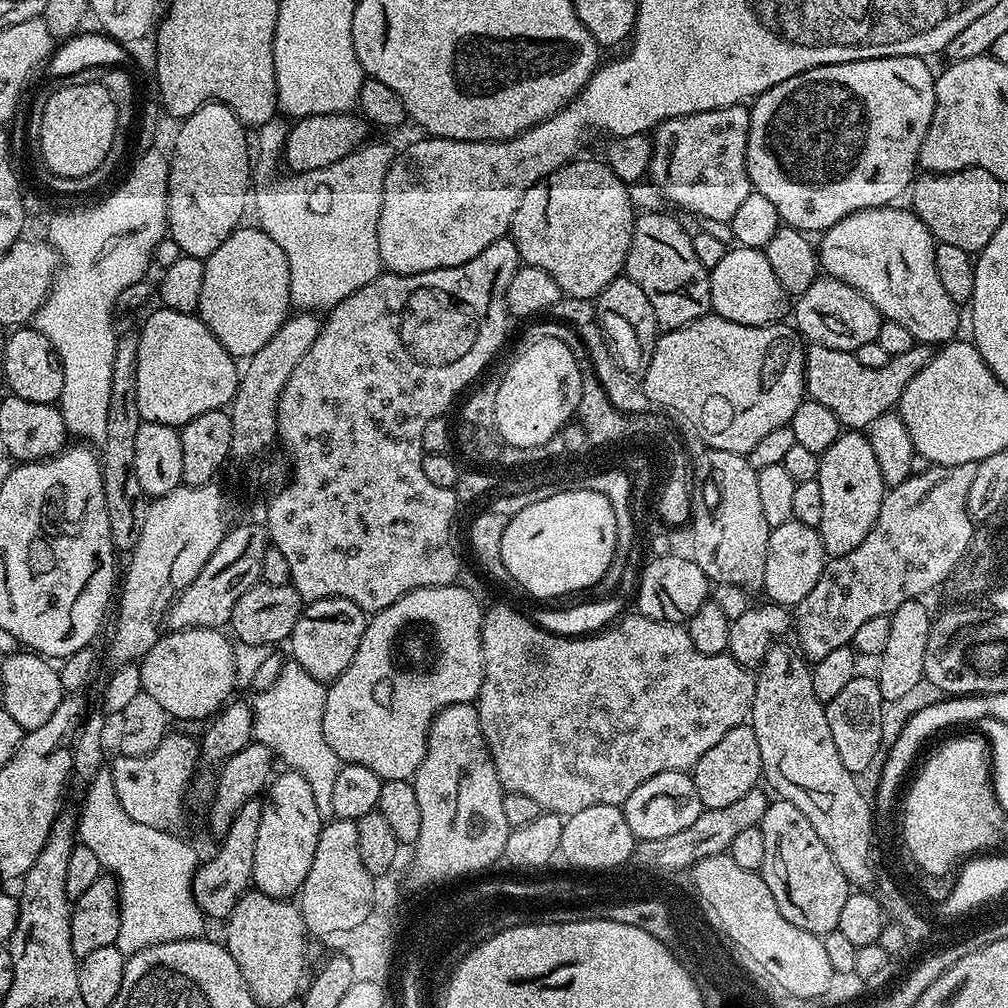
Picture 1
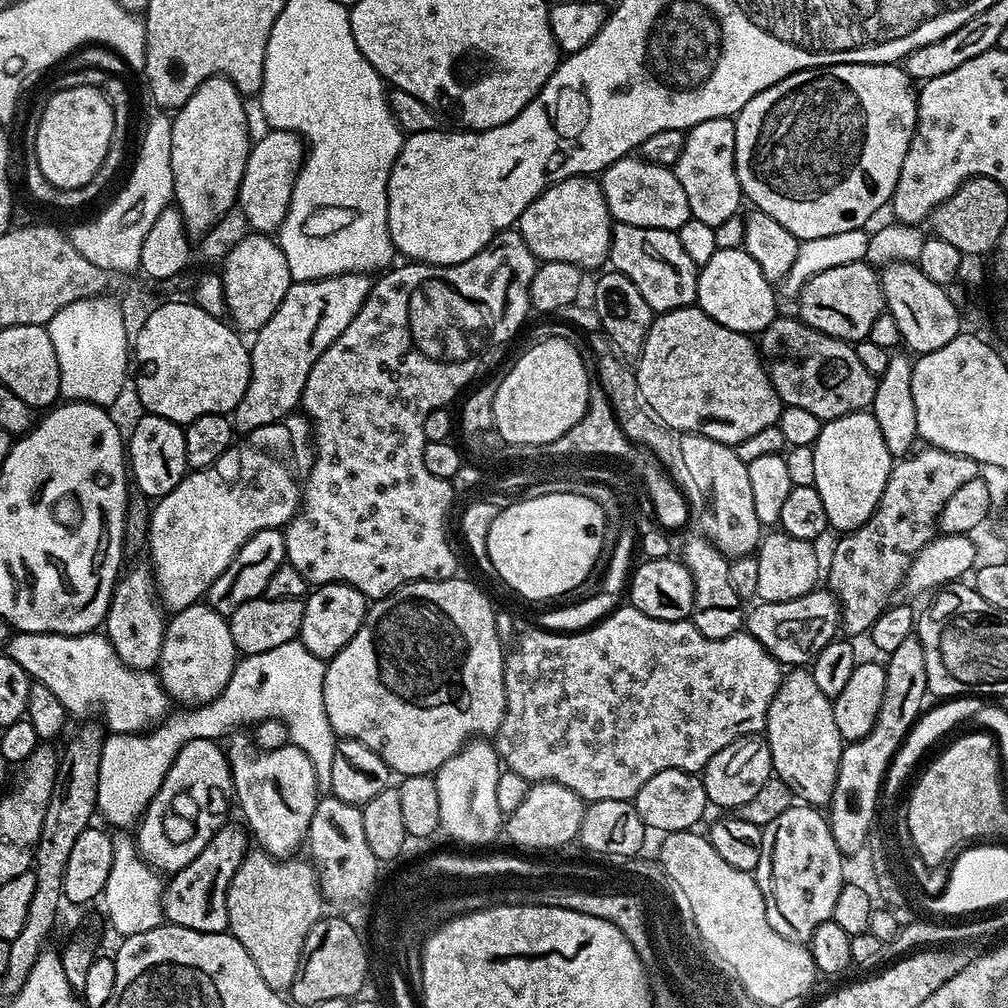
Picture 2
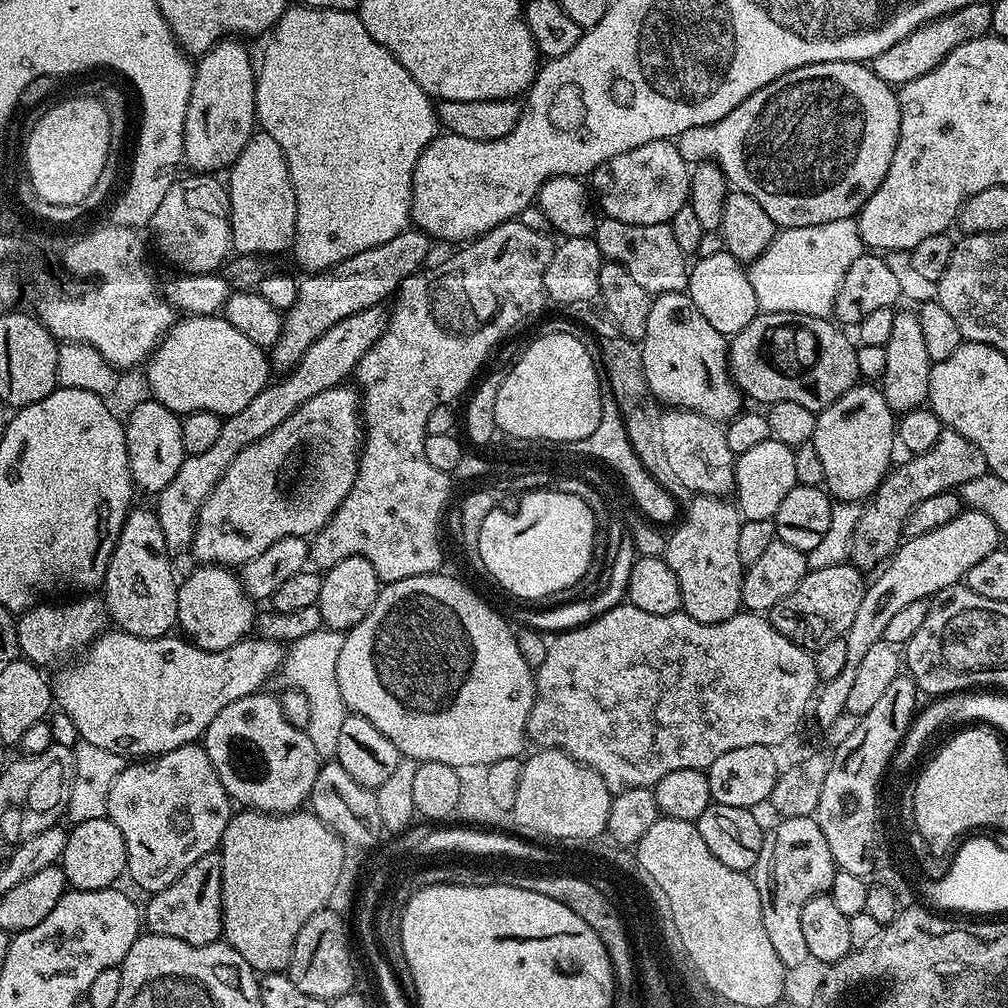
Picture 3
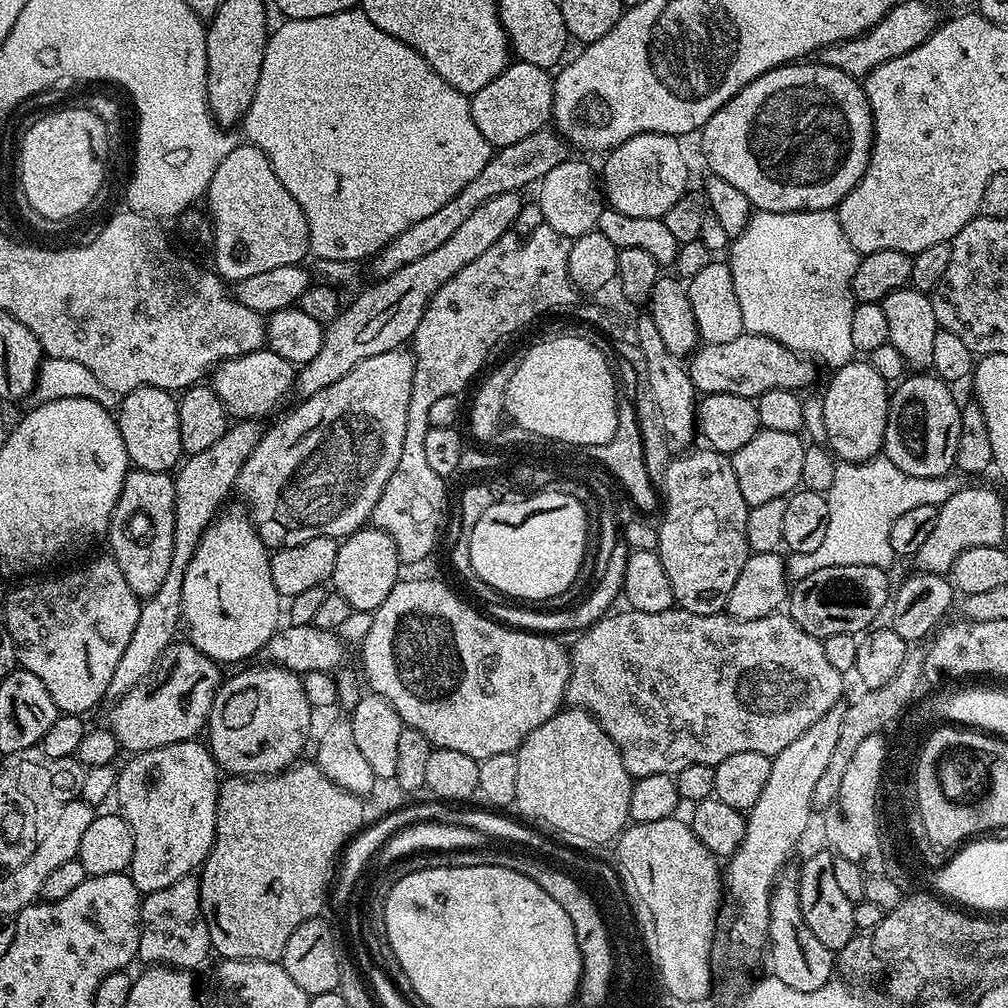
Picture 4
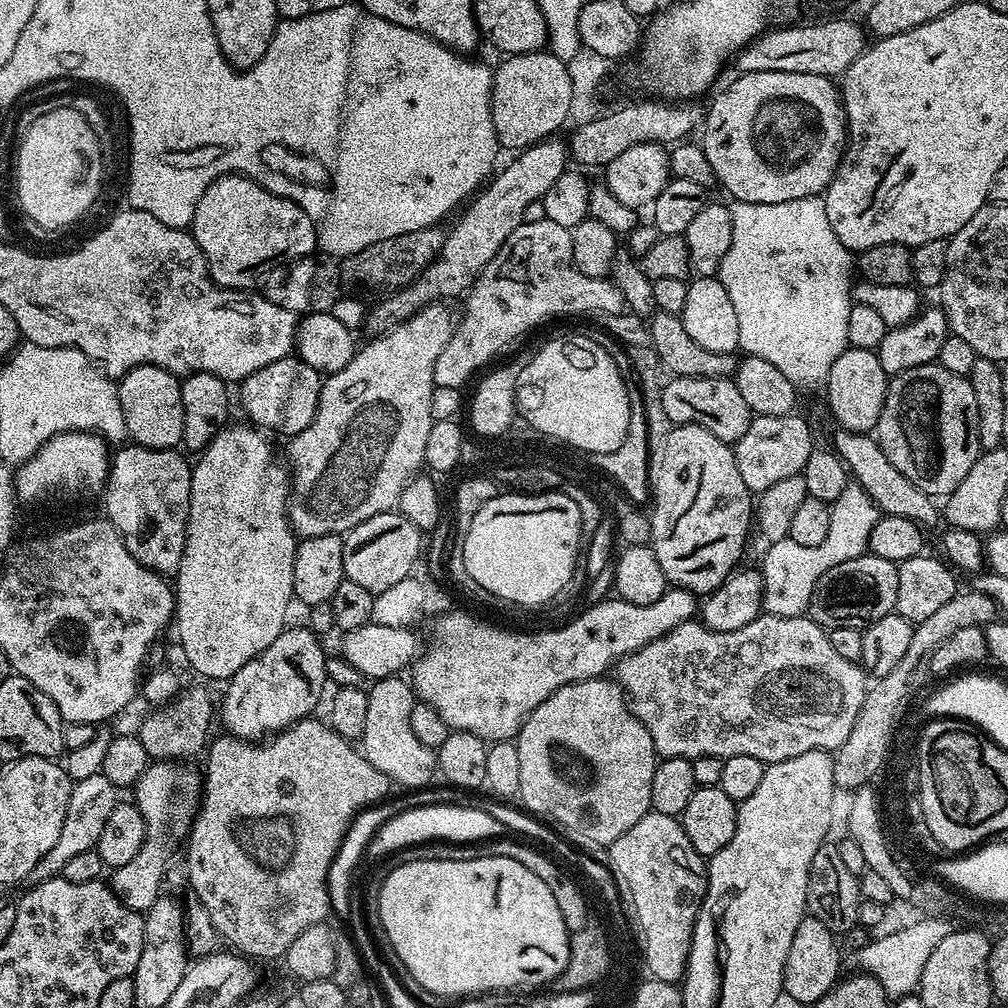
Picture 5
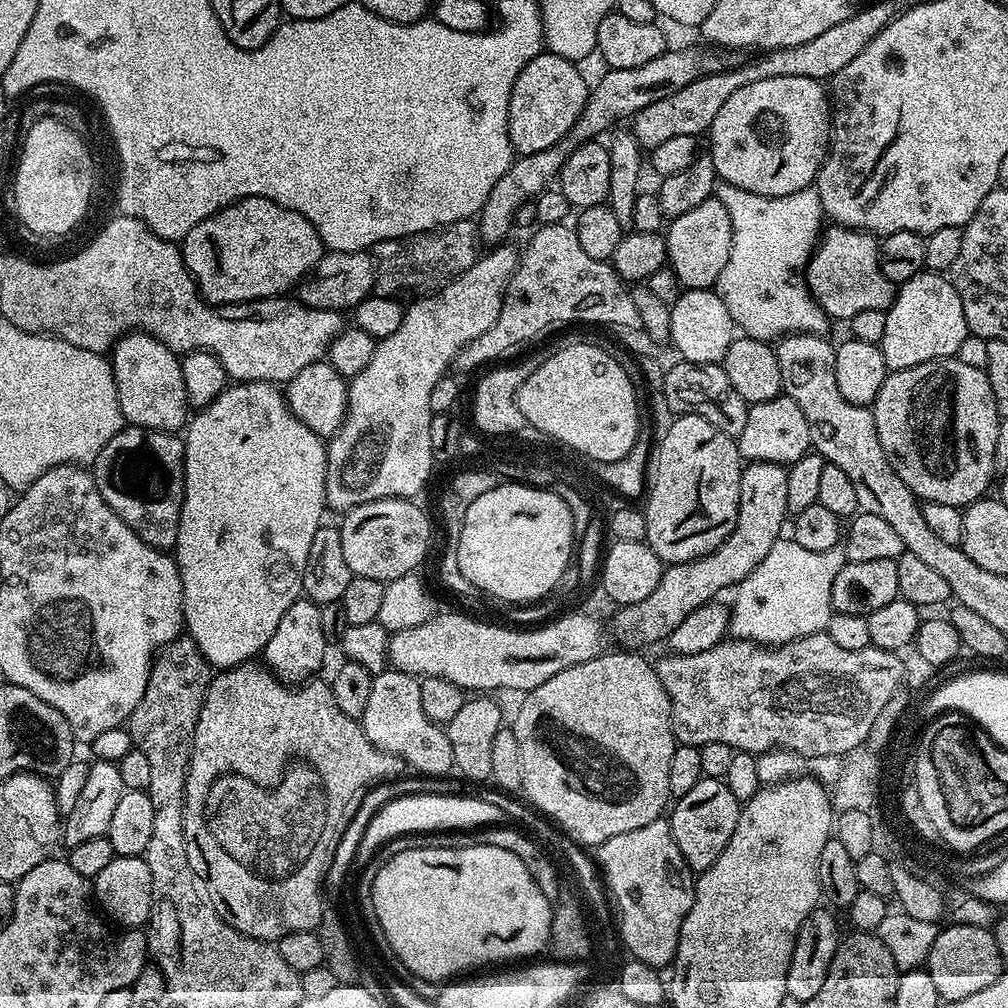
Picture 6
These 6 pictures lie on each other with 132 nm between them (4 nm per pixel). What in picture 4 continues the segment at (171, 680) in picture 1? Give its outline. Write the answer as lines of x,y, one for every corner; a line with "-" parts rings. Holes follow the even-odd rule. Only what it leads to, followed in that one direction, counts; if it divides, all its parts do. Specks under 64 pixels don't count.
236,512
229,516
217,515
206,534
202,534
194,550
194,558
190,558
190,566
186,566
182,578
180,614
183,627
188,627
187,643
193,644
199,652
221,666
248,660
259,648
260,651
267,649
268,639
282,624
282,597
274,586
270,550
262,542
247,515
239,516

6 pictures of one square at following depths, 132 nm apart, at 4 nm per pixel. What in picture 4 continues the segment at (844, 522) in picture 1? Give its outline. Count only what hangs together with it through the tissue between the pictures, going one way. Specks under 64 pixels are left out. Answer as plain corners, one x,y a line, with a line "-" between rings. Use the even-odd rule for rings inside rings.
864,358
852,359
829,376
832,377
828,380
828,389
822,393
822,414
828,435
826,444
832,455
845,464
861,464
881,455
888,417
889,381
881,378

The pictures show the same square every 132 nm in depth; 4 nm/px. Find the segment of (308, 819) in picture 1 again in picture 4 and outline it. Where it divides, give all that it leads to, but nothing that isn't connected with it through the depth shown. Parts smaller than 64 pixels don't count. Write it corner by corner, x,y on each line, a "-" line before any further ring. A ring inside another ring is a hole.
271,662
265,665
265,668
248,668
229,680
227,677
221,683
208,715
206,743
217,765
234,776
275,776
301,759
300,751
308,740
308,727
312,724
314,709
306,698
303,679
289,668

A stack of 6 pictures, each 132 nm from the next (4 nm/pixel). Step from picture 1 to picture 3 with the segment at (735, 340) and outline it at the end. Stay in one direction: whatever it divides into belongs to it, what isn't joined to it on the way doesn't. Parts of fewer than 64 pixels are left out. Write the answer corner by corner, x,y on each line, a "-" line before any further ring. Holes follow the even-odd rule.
687,291
662,292
653,299
640,353
646,382
661,405
684,408
717,422
727,422
742,411
742,393
728,369
729,341
694,306

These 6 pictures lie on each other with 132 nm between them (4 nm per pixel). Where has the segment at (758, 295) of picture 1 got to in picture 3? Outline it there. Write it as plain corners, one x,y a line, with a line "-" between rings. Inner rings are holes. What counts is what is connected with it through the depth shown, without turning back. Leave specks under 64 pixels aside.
729,252
699,257
691,265
686,291
694,306
702,310
702,318
706,318
706,322
710,322
710,326
714,326
714,330
721,332
725,338
731,338
741,332
758,314
748,268

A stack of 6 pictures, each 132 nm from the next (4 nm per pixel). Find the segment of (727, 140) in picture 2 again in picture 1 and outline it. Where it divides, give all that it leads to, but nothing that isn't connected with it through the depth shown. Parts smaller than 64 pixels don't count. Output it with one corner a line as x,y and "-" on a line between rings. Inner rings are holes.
743,103
731,104
718,110
706,110
698,114
679,116
673,120
663,120
661,124
656,125
650,136
652,142
650,180
651,183
659,188
661,196
668,204
677,204
678,207
685,208
686,211
693,212
694,215
701,216
704,220
724,220
724,222
731,222
738,210
738,206
742,206
742,201
754,191
748,177
748,163
746,162
746,146
748,145
748,131
750,130
750,118
752,114
747,107
744,107

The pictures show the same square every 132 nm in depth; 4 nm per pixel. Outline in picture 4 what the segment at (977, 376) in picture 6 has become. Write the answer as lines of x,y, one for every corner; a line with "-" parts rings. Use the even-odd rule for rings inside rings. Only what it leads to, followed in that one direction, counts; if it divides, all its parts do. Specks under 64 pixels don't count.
908,374
891,389
882,452
898,470
914,474
914,478
947,476
956,468
958,438
962,434
961,405
956,404
956,396
948,388
951,387
935,374

